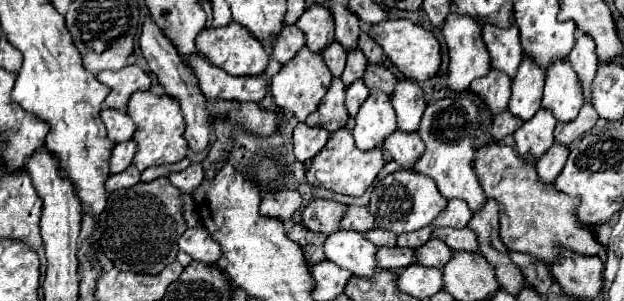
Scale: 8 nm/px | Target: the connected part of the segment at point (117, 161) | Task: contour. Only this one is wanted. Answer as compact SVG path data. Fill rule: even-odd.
M133 140L115 144L113 154L111 154L111 174L119 174L119 172L127 170L133 162L135 152L137 152L137 144Z

